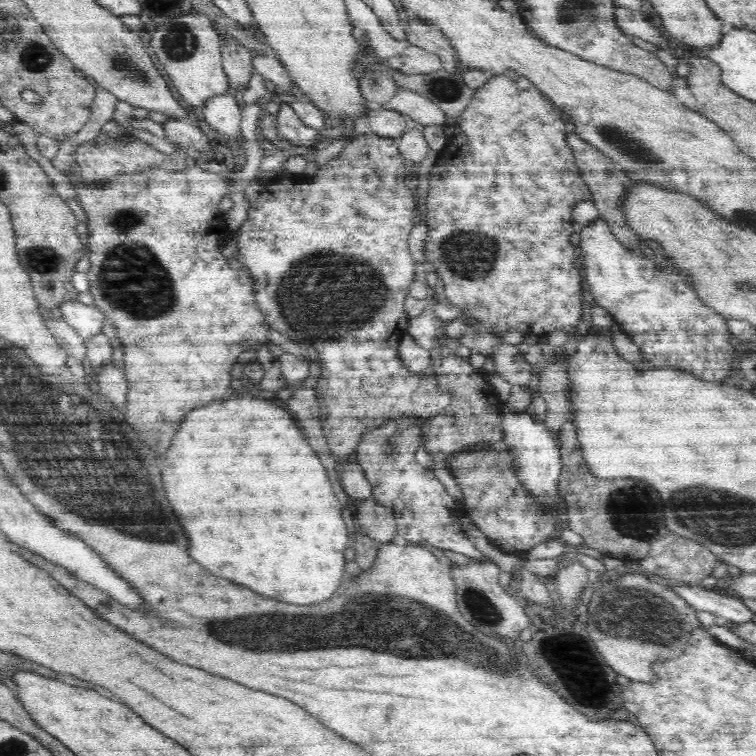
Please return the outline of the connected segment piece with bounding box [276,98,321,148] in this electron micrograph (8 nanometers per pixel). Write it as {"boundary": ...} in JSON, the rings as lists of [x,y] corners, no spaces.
{"boundary":[[[282,98],[276,117],[279,139],[285,140],[293,146],[306,146],[309,148],[321,137],[319,131],[305,125],[300,117],[296,116],[296,113],[289,106],[288,99]]]}

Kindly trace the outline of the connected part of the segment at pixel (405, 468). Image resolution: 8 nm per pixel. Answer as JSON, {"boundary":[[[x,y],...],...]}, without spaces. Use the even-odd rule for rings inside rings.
{"boundary":[[[408,417],[402,424],[386,424],[386,426],[374,425],[366,429],[362,434],[360,444],[357,444],[355,452],[358,452],[358,464],[363,467],[368,482],[373,486],[371,498],[393,510],[397,523],[397,540],[405,544],[418,545],[429,544],[440,550],[452,550],[458,554],[464,554],[472,558],[484,561],[482,553],[474,547],[472,540],[467,539],[462,528],[462,515],[456,508],[456,500],[446,491],[444,484],[436,479],[432,469],[423,468],[414,458],[414,454],[422,446],[422,430],[420,422],[416,418]]]}

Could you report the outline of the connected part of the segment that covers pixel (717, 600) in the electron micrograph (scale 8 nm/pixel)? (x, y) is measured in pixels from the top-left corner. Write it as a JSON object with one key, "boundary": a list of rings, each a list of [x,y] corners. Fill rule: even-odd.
{"boundary":[[[669,580],[663,582],[697,611],[711,612],[718,619],[731,620],[734,623],[747,623],[753,620],[755,612],[746,607],[742,598],[725,596],[714,589],[706,589],[698,584],[679,584]]]}

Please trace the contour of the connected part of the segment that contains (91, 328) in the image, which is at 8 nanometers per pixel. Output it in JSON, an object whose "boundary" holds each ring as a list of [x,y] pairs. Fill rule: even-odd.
{"boundary":[[[69,299],[60,304],[57,314],[73,328],[84,340],[94,334],[102,334],[104,328],[104,313],[95,306],[86,305],[80,301]]]}

